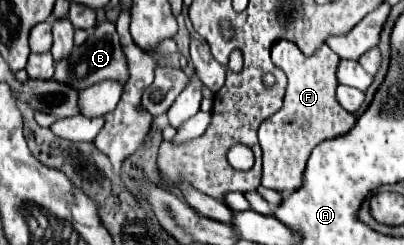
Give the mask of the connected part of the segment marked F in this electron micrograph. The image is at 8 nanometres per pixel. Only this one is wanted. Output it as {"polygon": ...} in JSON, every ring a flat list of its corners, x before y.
{"polygon":[[278,41,272,47,272,61,286,73,288,89,284,107,266,119,258,129,258,139,264,153,262,187,292,193,300,189,304,181,304,169,312,149,326,139,346,135,356,125,356,115,348,113,336,101,336,87,340,85,336,81,336,65,340,63,340,57,328,45,322,45,312,57,304,57,294,43]]}

